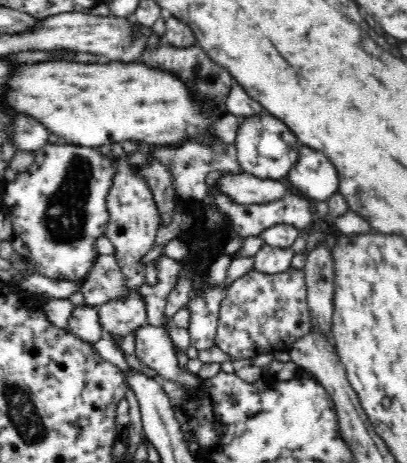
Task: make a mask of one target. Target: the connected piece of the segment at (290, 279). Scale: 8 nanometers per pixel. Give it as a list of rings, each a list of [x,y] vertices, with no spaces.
[[[253,267],[230,284],[227,296],[221,302],[215,344],[234,360],[254,359],[263,354],[272,354],[277,350],[288,351],[309,331],[304,269],[289,267],[286,271],[277,274],[267,274]]]

